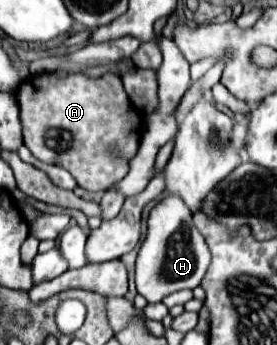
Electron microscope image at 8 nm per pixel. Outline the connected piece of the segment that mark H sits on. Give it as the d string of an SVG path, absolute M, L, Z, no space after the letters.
M165 196L149 214L147 236L137 256L135 284L137 292L147 302L161 302L167 294L199 286L209 266L209 250L203 236L193 228L191 210L183 204L179 196Z

